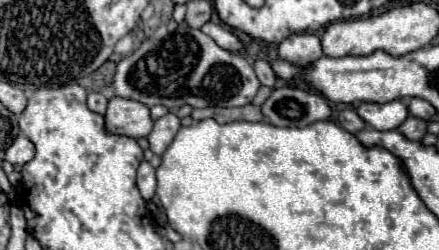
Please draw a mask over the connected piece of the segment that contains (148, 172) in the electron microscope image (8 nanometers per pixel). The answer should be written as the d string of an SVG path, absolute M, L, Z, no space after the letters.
M143 161L139 171L137 171L137 185L139 185L139 191L141 191L145 201L153 199L155 187L157 187L157 179L155 179L155 169L147 161Z

